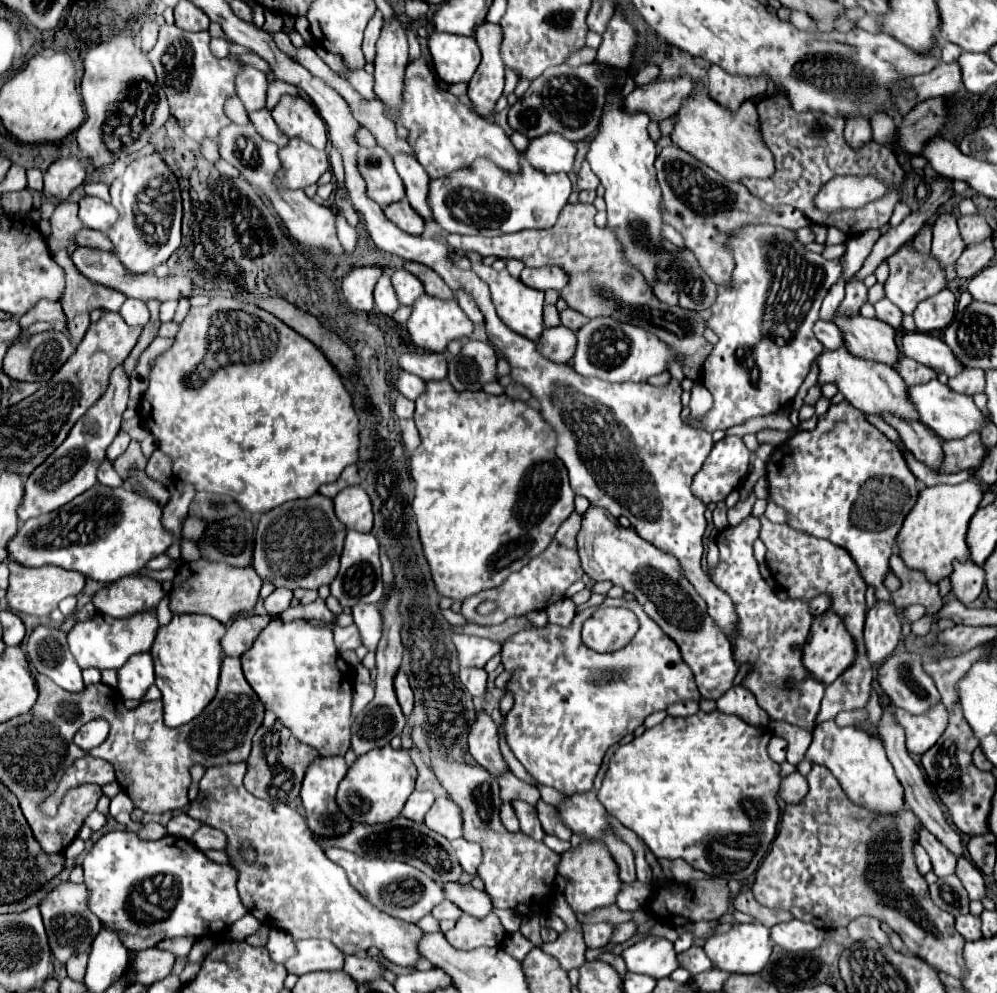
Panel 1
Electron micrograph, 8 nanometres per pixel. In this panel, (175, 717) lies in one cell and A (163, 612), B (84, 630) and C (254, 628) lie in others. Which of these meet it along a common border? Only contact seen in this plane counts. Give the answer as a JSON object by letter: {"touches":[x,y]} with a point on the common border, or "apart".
{"A":{"touches":[167,623]},"B":{"touches":[154,639]},"C":{"touches":[222,640]}}

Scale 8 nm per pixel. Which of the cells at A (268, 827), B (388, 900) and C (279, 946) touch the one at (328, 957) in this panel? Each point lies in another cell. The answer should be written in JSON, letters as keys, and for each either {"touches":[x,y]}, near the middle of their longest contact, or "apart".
{"A":{"touches":[323,938]},"B":"apart","C":{"touches":[293,953]}}

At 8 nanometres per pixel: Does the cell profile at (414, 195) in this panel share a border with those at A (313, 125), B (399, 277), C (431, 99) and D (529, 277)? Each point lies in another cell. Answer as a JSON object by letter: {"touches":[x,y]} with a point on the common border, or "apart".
{"A":"apart","B":"apart","C":{"touches":[422,167]},"D":"apart"}

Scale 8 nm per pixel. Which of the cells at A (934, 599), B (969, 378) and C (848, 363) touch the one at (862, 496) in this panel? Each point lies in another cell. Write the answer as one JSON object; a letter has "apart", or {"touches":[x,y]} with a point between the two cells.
{"A":{"touches":[889,560]},"B":"apart","C":{"touches":[854,406]}}

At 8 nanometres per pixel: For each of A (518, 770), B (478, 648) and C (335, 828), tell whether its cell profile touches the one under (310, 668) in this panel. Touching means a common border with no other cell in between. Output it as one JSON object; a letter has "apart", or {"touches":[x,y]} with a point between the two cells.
{"A":"apart","B":"apart","C":{"touches":[331,756]}}

